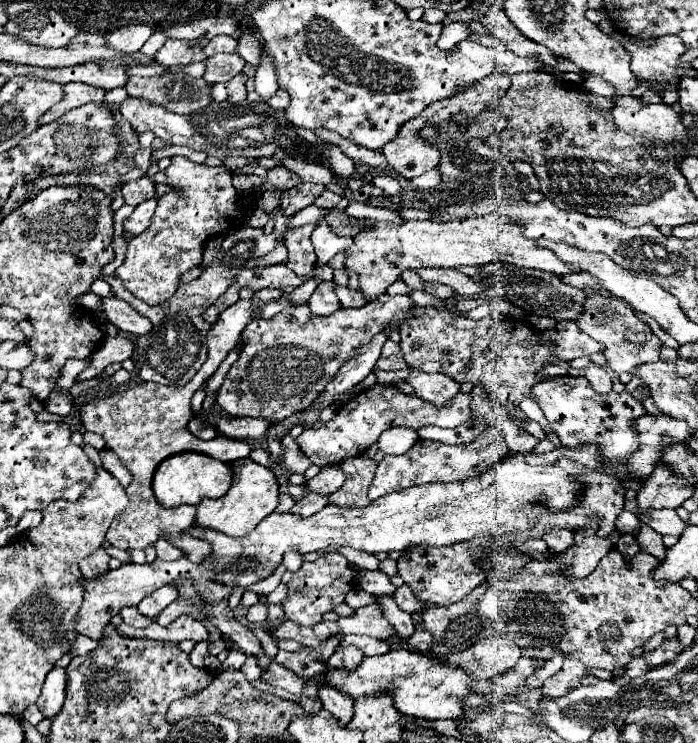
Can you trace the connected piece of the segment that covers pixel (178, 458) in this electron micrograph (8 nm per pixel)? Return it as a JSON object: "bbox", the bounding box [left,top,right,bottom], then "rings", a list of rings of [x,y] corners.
{"bbox":[153,452,233,506],"rings":[[[181,452],[165,458],[155,476],[153,476],[153,490],[157,494],[157,500],[163,506],[179,506],[179,504],[199,504],[203,498],[221,498],[225,492],[229,492],[233,482],[233,470],[229,464],[215,460],[211,456],[199,454],[199,452]]]}

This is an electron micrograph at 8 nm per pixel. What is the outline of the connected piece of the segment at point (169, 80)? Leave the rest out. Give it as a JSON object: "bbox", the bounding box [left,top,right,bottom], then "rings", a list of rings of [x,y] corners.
{"bbox":[125,74,209,114],"rings":[[[165,74],[157,78],[129,76],[125,90],[129,96],[145,98],[177,114],[191,114],[193,108],[209,104],[209,94],[205,94],[209,84],[187,74]]]}

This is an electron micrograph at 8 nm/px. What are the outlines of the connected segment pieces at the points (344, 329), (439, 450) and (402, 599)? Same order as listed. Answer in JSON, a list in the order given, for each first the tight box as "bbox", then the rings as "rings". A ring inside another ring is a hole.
[{"bbox":[219,294,415,424],"rings":[[[381,294],[363,308],[341,308],[329,316],[311,314],[307,304],[299,304],[273,320],[253,320],[241,332],[241,352],[219,390],[219,406],[231,416],[261,416],[271,424],[281,422],[297,410],[305,410],[361,346],[387,326],[399,328],[413,310],[415,304],[409,296]]]},{"bbox":[369,428,507,500],"rings":[[[487,428],[485,434],[481,434],[481,438],[475,438],[475,442],[465,444],[465,446],[447,446],[447,444],[433,442],[433,440],[417,440],[409,452],[401,456],[385,456],[379,462],[373,484],[369,488],[369,498],[377,500],[389,492],[405,490],[411,486],[421,486],[429,482],[455,482],[461,478],[477,476],[505,456],[507,456],[507,446],[505,446],[505,440],[499,428]]]},{"bbox":[395,584,427,614],"rings":[[[405,584],[399,586],[399,588],[395,590],[395,602],[397,602],[397,606],[399,606],[401,610],[409,612],[409,614],[415,614],[415,612],[425,610],[427,604],[425,604],[425,602],[419,602],[419,600],[415,598],[415,594],[411,594],[411,592],[413,592],[413,590],[407,590]]]}]

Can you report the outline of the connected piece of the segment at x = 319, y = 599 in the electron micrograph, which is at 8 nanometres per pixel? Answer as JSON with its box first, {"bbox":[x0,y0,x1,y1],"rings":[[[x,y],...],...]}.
{"bbox":[283,554,355,626],"rings":[[[327,554],[315,562],[305,562],[287,584],[289,594],[283,602],[285,618],[302,626],[314,626],[322,621],[325,612],[331,612],[335,606],[345,602],[345,596],[355,588],[353,568],[341,554]]]}

